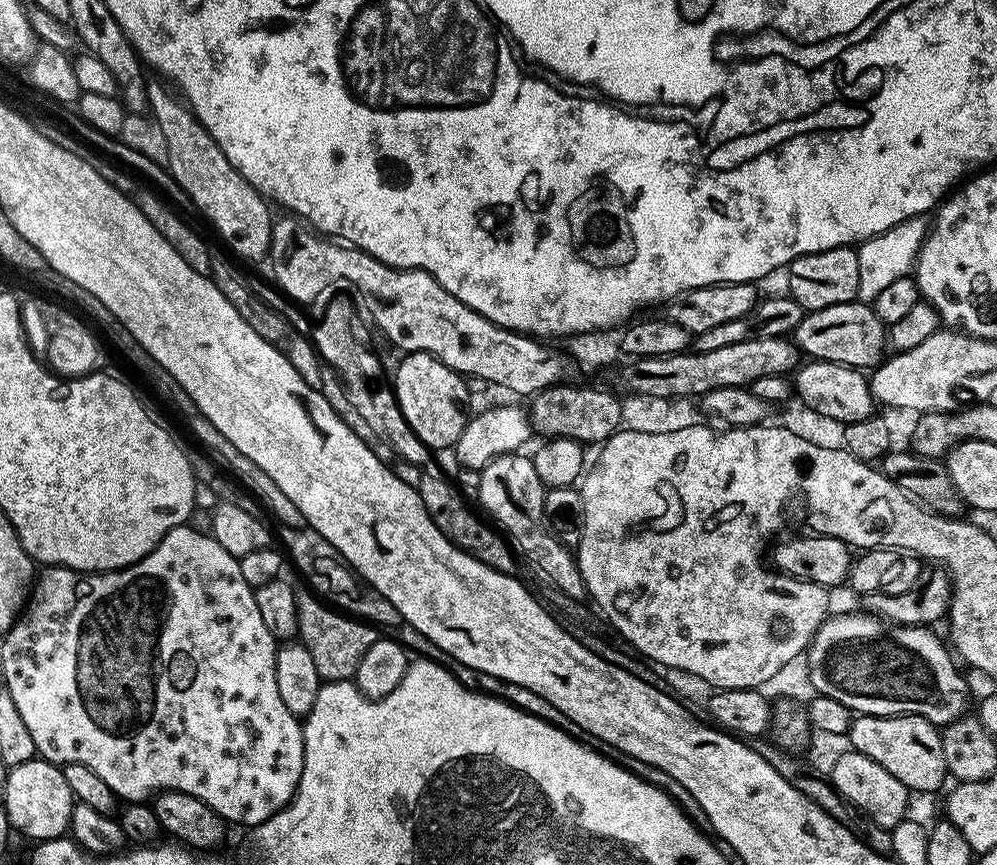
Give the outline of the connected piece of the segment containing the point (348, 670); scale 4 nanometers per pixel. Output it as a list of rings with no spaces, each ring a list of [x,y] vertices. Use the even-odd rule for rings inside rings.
[[[308,590],[297,591],[296,609],[298,610],[296,630],[299,643],[304,644],[306,650],[310,650],[321,681],[351,681],[362,663],[362,657],[366,655],[366,650],[370,650],[370,646],[374,646],[374,642],[378,639],[377,629],[371,623],[353,618],[329,606],[321,597]]]

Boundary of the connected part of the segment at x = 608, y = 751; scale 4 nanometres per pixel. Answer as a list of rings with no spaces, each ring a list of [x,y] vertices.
[[[460,668],[458,676],[467,688],[479,690],[485,696],[498,696],[502,700],[507,700],[515,708],[520,708],[522,711],[530,713],[531,716],[537,716],[539,720],[545,720],[548,724],[553,724],[555,728],[562,730],[567,736],[573,736],[578,743],[590,750],[594,750],[599,756],[605,756],[607,760],[613,760],[615,764],[622,766],[627,772],[632,772],[639,780],[643,780],[644,783],[653,784],[654,787],[662,789],[663,792],[668,793],[679,804],[684,815],[697,828],[701,830],[710,829],[710,818],[706,818],[706,810],[702,810],[702,806],[698,806],[698,802],[694,802],[694,798],[690,794],[690,790],[686,790],[686,786],[674,782],[674,778],[670,778],[670,774],[666,774],[662,770],[658,770],[654,766],[650,766],[646,762],[642,762],[638,758],[634,758],[630,754],[610,746],[606,742],[602,742],[602,738],[582,730],[582,726],[578,726],[573,720],[566,718],[566,714],[562,714],[562,710],[558,710],[558,706],[550,706],[550,702],[546,702],[546,698],[538,698],[538,694],[534,694],[534,690],[526,690],[526,686],[518,686],[514,682],[506,682],[502,678],[494,678],[490,674],[480,674],[469,668]]]

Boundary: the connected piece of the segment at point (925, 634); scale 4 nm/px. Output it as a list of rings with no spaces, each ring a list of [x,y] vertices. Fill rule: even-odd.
[[[857,610],[857,612],[844,612],[841,616],[836,616],[836,614],[829,615],[823,626],[816,631],[816,637],[812,639],[806,653],[809,662],[810,681],[813,682],[817,693],[826,698],[834,698],[834,702],[842,702],[842,706],[846,706],[851,713],[861,716],[922,716],[924,719],[929,720],[931,724],[943,726],[952,723],[954,720],[959,720],[961,716],[965,715],[967,708],[964,707],[968,704],[968,684],[964,681],[963,674],[956,669],[957,661],[954,659],[953,653],[949,651],[946,644],[946,649],[944,649],[943,642],[932,633],[933,629],[928,626],[914,624],[892,624],[890,628],[892,630],[891,636],[888,632],[880,632],[880,627],[882,627],[882,621],[879,616],[865,614],[860,610]]]

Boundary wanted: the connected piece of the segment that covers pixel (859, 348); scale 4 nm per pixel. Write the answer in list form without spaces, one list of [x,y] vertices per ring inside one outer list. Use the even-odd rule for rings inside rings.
[[[855,300],[828,306],[822,311],[808,312],[796,327],[794,342],[811,359],[870,370],[883,361],[883,348],[888,344],[887,333],[887,327],[878,318],[875,309],[869,303]]]

